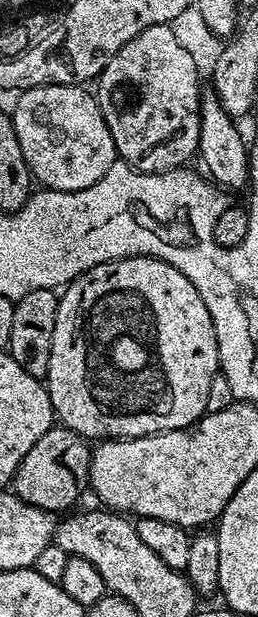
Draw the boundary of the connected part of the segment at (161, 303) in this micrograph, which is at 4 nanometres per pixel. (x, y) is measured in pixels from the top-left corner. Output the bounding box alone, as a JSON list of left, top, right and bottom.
[44,256,219,438]

